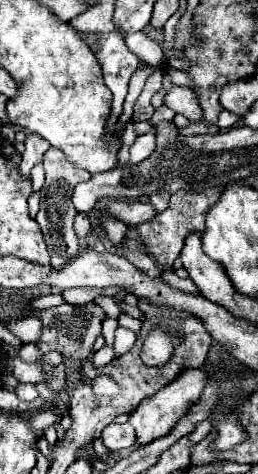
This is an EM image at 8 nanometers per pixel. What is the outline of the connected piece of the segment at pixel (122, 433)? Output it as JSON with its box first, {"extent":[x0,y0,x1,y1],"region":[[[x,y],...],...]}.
{"extent":[101,423,135,453],"region":[[[109,423],[109,427],[103,429],[101,433],[103,437],[103,445],[117,453],[117,451],[123,451],[123,449],[129,449],[135,445],[135,435],[133,435],[133,427],[129,423],[123,423],[123,425],[117,425],[117,423]]]}

